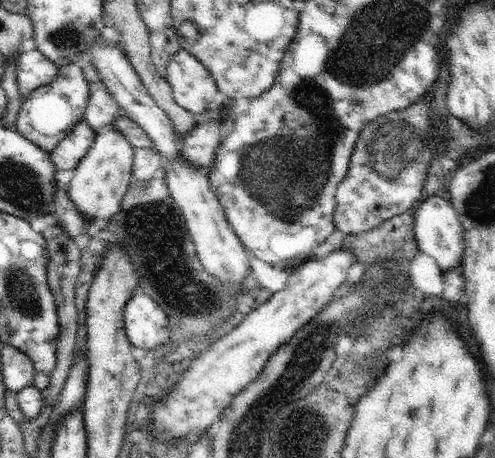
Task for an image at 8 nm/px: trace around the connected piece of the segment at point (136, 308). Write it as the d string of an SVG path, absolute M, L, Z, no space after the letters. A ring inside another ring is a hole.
M133 294L124 308L124 329L133 347L156 349L169 343L167 318L162 308L146 294Z

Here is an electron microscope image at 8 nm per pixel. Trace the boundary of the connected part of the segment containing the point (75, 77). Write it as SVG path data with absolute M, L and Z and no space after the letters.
M71 63L59 68L56 77L45 86L39 87L27 98L23 99L18 119L16 131L29 142L38 146L44 152L50 154L52 150L62 141L72 130L83 120L89 102L88 82L84 79L83 69L78 64Z

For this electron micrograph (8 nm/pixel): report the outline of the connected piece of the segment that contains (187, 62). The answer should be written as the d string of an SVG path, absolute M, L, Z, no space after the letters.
M183 49L172 56L167 65L165 80L171 87L174 101L192 115L204 114L208 110L208 104L218 94L210 72Z

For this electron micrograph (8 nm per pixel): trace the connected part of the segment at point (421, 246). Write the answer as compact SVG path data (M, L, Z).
M437 195L424 200L415 213L413 231L419 252L433 258L443 272L461 266L464 254L463 230L450 200Z

